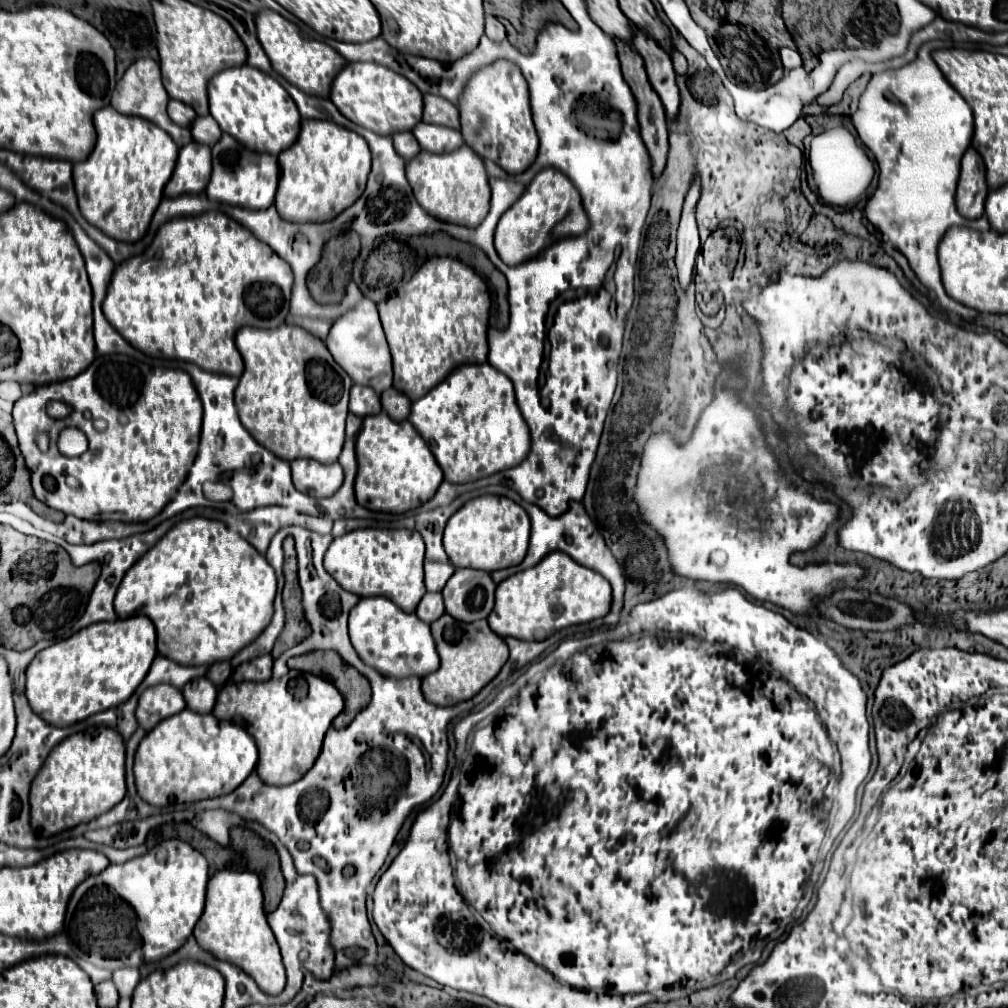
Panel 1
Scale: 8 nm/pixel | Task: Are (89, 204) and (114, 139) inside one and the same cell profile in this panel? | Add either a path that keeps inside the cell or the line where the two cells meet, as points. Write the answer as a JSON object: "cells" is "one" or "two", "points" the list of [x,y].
{"cells":"one","points":[[91,193],[100,175],[112,146]]}

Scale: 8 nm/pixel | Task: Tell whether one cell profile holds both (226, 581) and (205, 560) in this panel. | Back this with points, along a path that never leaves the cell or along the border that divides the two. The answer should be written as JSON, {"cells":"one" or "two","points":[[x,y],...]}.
{"cells":"one","points":[[225,562]]}

